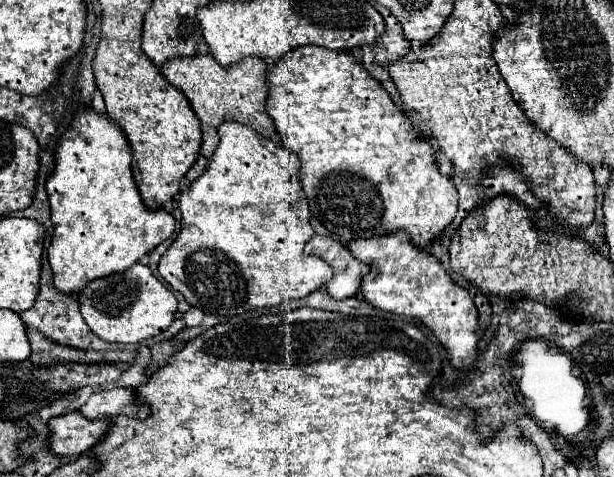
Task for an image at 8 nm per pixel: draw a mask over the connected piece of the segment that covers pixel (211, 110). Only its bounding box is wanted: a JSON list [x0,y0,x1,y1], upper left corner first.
[161,53,275,183]

